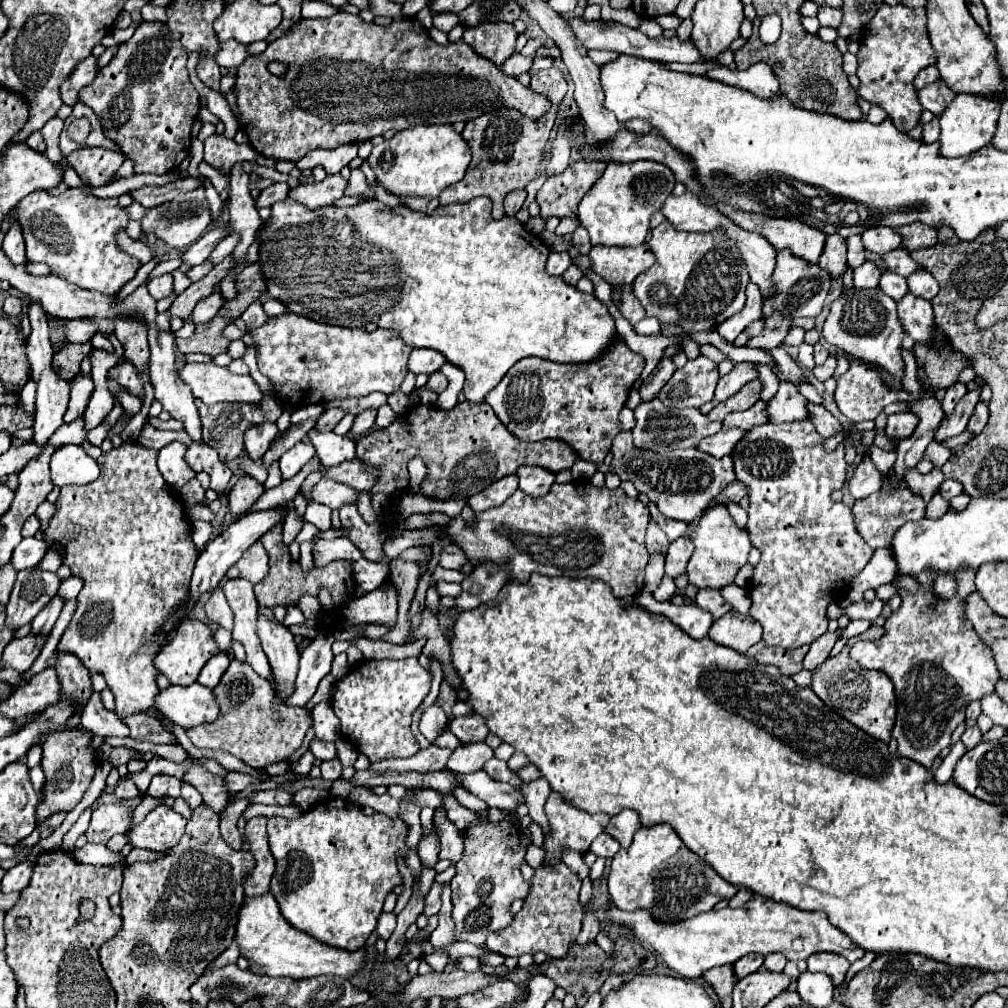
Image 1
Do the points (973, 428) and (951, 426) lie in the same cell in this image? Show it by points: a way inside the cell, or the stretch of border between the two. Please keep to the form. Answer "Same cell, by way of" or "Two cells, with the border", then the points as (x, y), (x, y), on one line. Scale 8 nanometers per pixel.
Two cells, with the border (966, 429), (978, 402), (981, 401)

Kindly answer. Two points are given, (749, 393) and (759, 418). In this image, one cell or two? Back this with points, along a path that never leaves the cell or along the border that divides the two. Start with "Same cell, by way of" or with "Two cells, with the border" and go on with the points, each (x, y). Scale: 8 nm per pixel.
Two cells, with the border (723, 421), (723, 419), (728, 414), (731, 414), (732, 412), (747, 410), (748, 408), (750, 408), (750, 406), (753, 406), (760, 399)

